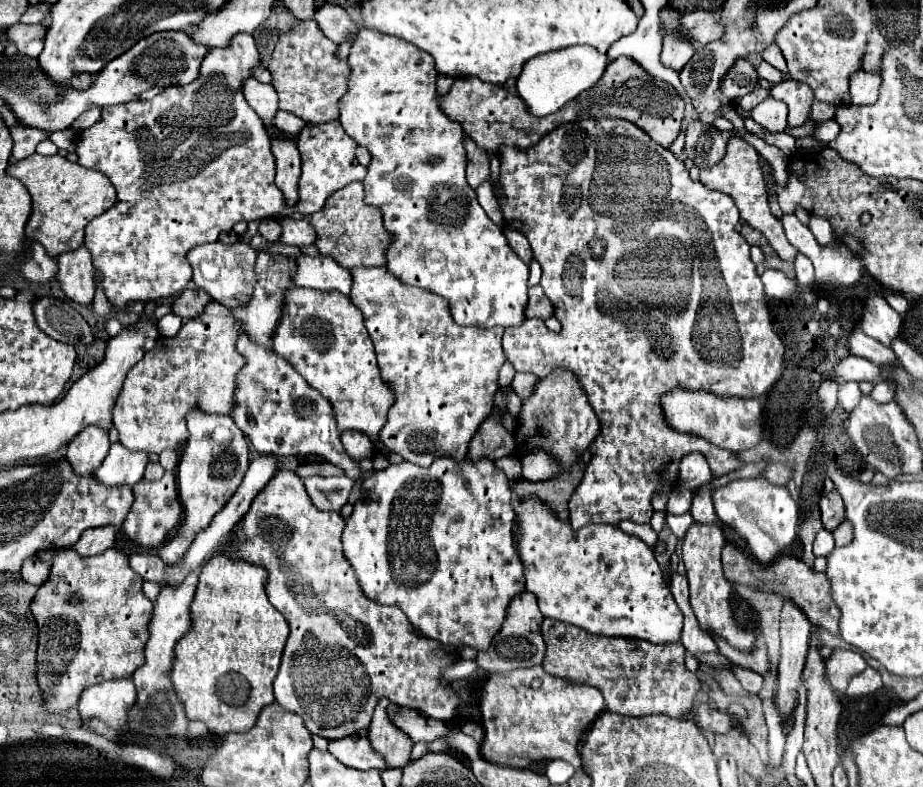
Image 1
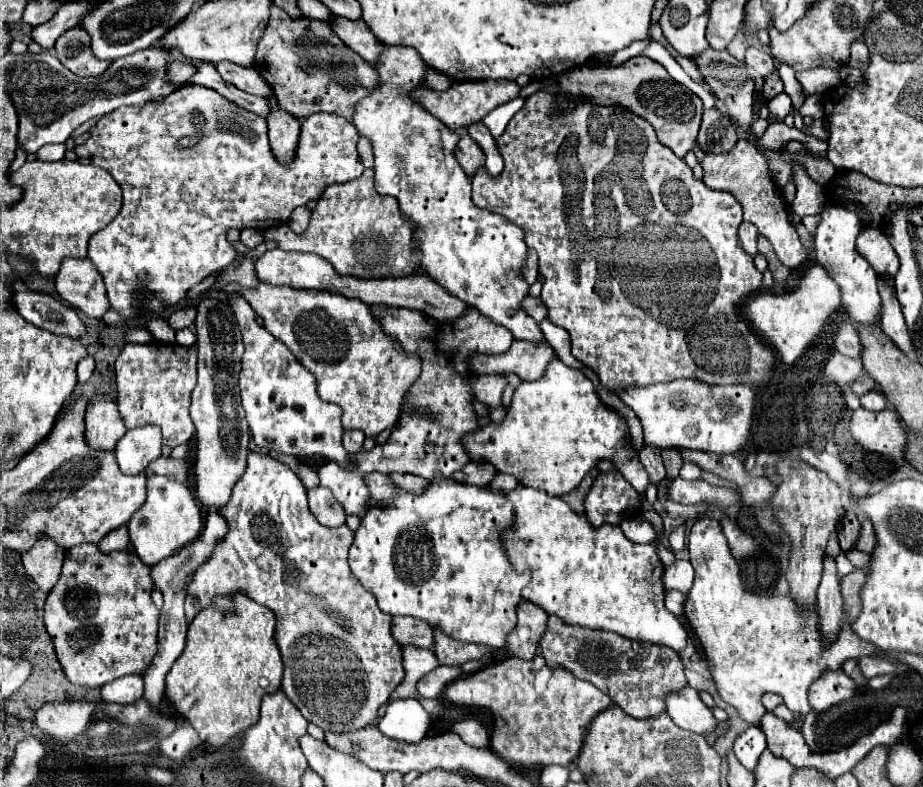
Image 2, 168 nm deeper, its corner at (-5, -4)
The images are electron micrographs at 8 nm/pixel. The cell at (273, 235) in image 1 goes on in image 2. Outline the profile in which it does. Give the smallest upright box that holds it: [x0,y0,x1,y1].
[265,169,421,279]

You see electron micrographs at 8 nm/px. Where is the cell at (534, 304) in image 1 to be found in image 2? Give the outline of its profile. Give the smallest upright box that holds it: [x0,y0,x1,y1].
[523,297,547,323]

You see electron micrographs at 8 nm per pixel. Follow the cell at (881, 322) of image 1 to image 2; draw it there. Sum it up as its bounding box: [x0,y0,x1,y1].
[813,203,879,325]

